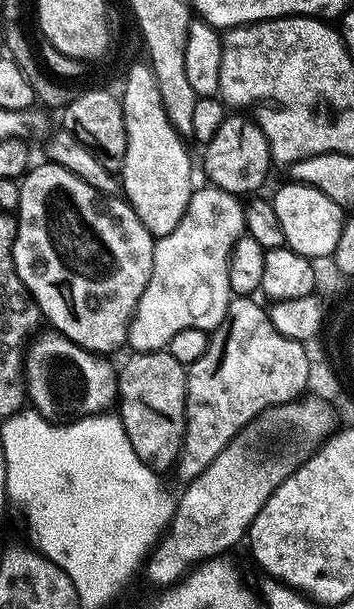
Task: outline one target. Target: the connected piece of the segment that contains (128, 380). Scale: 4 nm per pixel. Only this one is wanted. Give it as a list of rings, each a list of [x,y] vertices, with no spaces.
[[[169,350],[134,352],[118,374],[120,419],[132,450],[155,472],[166,474],[178,462],[186,433],[186,369]]]

